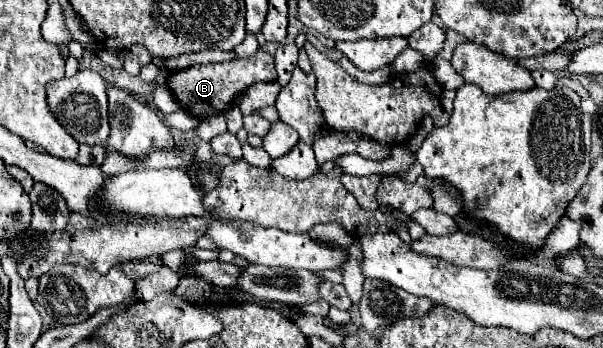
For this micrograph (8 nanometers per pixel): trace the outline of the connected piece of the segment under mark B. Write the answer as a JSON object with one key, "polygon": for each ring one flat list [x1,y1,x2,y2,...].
{"polygon":[[259,48,255,56,251,58,237,58,223,64,207,64,207,66,191,66,185,70,173,70,167,76,167,88,175,96,175,100,181,104,185,112,191,116,205,120,215,114,223,114,231,104,235,104,235,98,243,94,251,84,255,82,273,82,277,80,275,60,269,52]]}

